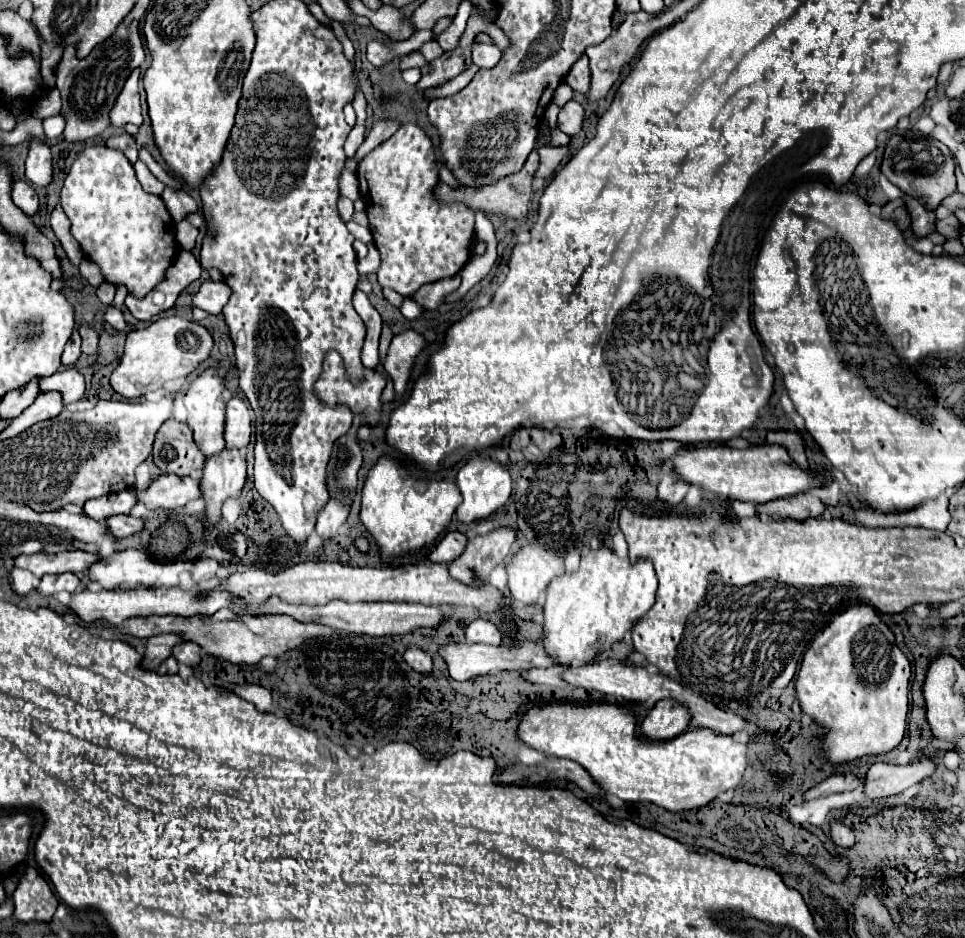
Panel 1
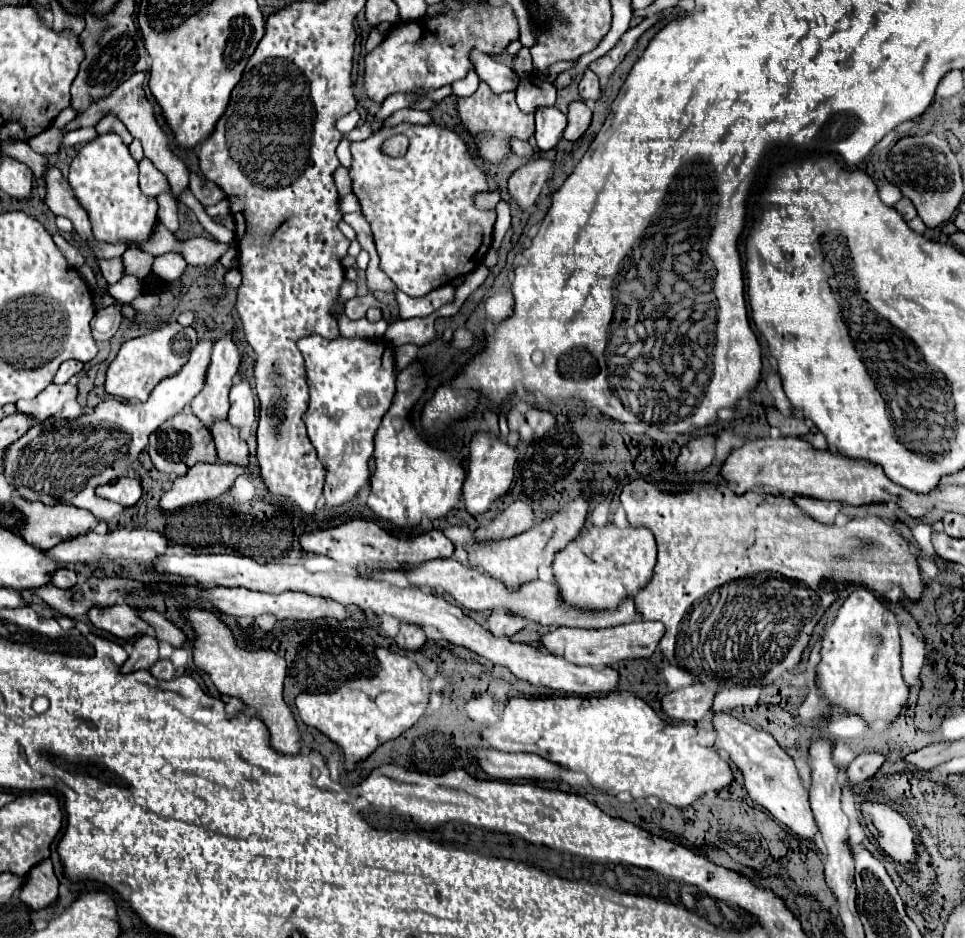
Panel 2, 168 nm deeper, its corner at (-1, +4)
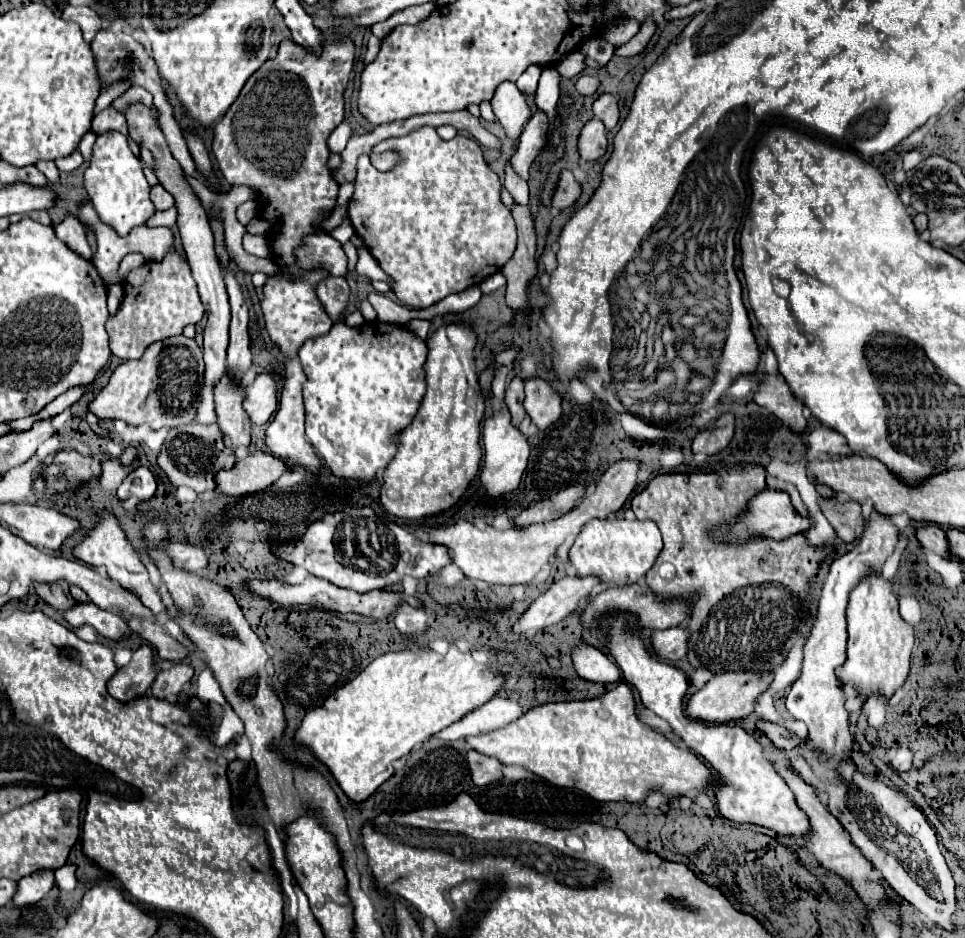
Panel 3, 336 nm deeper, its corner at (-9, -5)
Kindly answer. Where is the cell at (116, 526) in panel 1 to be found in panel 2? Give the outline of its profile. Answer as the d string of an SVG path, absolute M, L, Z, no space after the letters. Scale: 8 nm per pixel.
M16 497L14 501L10 503L2 503L4 509L10 509L10 507L16 507L22 511L22 515L26 517L26 527L20 529L20 535L26 539L26 543L32 543L34 547L40 547L42 551L46 549L52 549L54 545L58 545L60 541L64 539L72 539L72 537L80 537L80 535L86 535L90 531L94 531L94 527L100 523L100 519L90 513L88 509L78 509L70 503L56 503L52 507L46 507L42 503L30 503L30 501L24 501L22 497Z

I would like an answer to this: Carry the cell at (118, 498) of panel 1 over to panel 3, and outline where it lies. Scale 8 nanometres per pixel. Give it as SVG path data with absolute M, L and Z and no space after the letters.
M140 466L140 468L132 470L124 478L124 482L118 486L118 498L128 500L130 496L138 496L140 500L148 500L150 496L154 496L156 486L158 486L158 482L156 482L154 474L148 468Z

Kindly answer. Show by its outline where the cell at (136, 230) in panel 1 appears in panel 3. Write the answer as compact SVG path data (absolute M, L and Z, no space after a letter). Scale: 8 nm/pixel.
M106 132L96 138L90 166L84 172L84 186L100 220L112 226L120 236L126 236L134 226L144 226L154 214L154 206L148 198L150 184L142 172L142 162L132 154L126 136L120 132Z

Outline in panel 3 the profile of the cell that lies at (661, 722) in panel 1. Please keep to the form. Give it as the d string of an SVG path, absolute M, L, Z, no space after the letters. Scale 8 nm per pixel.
M748 670L720 672L688 700L688 716L694 720L710 722L710 724L740 720L748 716L750 712L754 712L756 698L772 684L772 680L774 680L774 672L748 672Z

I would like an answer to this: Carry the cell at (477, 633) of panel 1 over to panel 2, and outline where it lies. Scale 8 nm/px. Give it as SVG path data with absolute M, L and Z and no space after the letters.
M494 611L488 617L488 631L492 631L492 635L504 635L504 637L512 637L514 633L518 633L520 629L526 627L526 621L520 617L512 617L506 611Z

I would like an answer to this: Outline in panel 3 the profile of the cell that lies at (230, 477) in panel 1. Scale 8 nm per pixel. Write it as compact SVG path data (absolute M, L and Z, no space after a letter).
M228 374L220 378L220 384L216 384L214 388L214 400L224 442L228 444L228 448L236 450L238 446L250 444L250 420L242 408L244 386L240 384L240 388L236 388L236 384L230 382L232 380L228 380Z

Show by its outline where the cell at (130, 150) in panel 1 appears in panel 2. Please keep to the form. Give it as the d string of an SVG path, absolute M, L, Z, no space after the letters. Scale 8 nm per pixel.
M106 117L106 119L102 119L98 125L96 125L96 131L100 133L100 135L104 135L104 133L118 133L120 137L122 137L122 141L124 141L124 145L130 145L132 143L132 137L128 135L128 129L122 125L122 121L118 121L116 117Z

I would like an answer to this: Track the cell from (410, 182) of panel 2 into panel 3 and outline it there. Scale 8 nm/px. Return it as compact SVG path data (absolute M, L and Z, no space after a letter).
M422 126L402 138L382 140L372 148L372 152L386 150L400 156L400 162L388 172L378 172L370 164L368 154L358 158L358 176L348 204L348 218L368 252L392 278L396 298L412 308L428 308L448 294L462 292L500 272L516 248L516 226L510 210L500 200L502 184L484 162L478 142L464 136L442 140L436 128Z

